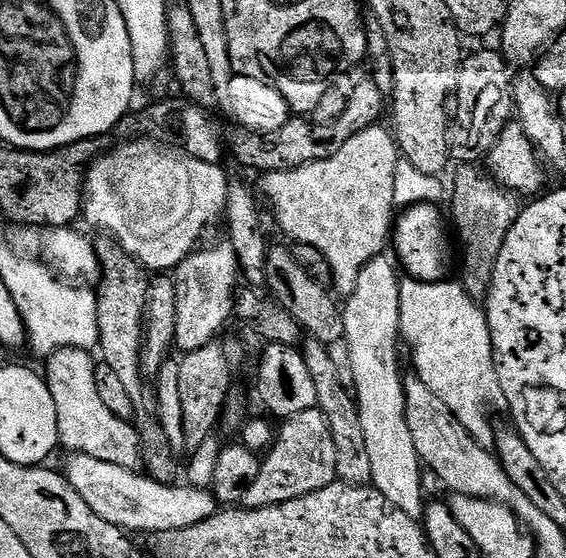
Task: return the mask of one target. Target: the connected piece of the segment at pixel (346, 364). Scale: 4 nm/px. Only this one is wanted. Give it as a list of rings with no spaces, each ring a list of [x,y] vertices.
[[[272,246],[268,250],[265,273],[267,274],[265,287],[266,290],[272,291],[270,294],[274,301],[305,328],[306,334],[310,338],[321,341],[327,347],[329,358],[333,360],[341,385],[345,385],[349,389],[354,388],[353,365],[349,361],[349,345],[343,340],[345,337],[343,313],[340,304],[334,303],[336,300],[333,298],[332,292],[328,288],[327,292],[283,247]]]

